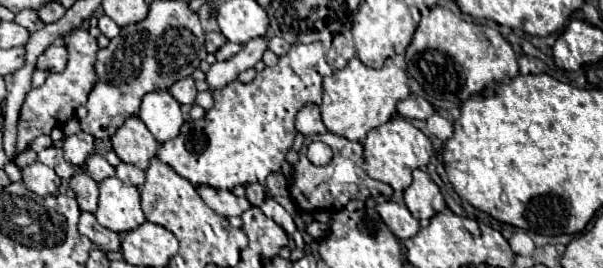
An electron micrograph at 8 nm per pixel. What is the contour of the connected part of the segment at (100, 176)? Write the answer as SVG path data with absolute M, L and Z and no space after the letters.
M91 154L85 162L85 172L95 180L95 182L103 182L109 176L115 176L115 168L105 160L105 156L101 154Z

